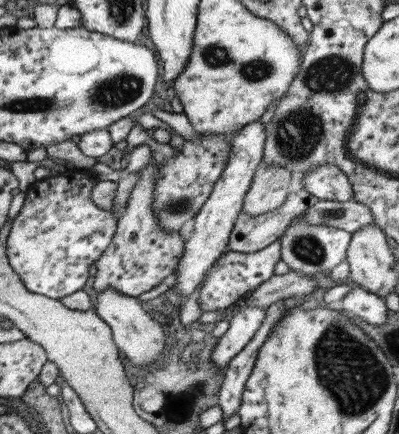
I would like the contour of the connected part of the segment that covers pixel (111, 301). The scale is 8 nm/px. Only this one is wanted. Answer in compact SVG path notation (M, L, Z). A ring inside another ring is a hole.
M113 288L98 291L94 312L109 326L113 343L134 366L148 368L156 359L160 359L163 347L163 330L158 322L151 319L140 307L135 297L121 295Z

